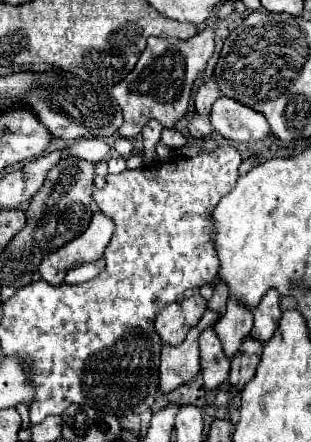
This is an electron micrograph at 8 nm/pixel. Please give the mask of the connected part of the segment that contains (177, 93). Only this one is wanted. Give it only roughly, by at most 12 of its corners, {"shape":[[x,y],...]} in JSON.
{"shape":[[215,25],[195,37],[147,39],[111,89],[119,135],[149,119],[175,127],[215,49]]}

